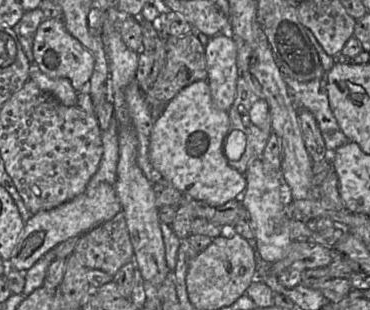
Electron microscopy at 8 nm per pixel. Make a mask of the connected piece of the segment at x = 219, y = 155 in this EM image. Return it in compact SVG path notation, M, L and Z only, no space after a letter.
M207 80L195 81L192 84L181 89L178 94L167 103L161 116L154 122L150 133L150 141L148 148L149 161L152 164L153 168L158 170L164 179L170 182L177 190L179 190L185 196L190 196L191 198L205 202L210 206L221 206L228 201L237 198L238 194L246 188L246 179L244 174L241 174L236 168L231 165L230 157L232 156L229 155L228 159L224 153L224 143L229 133L230 119L228 112L221 110L214 105L211 97L211 90Z

